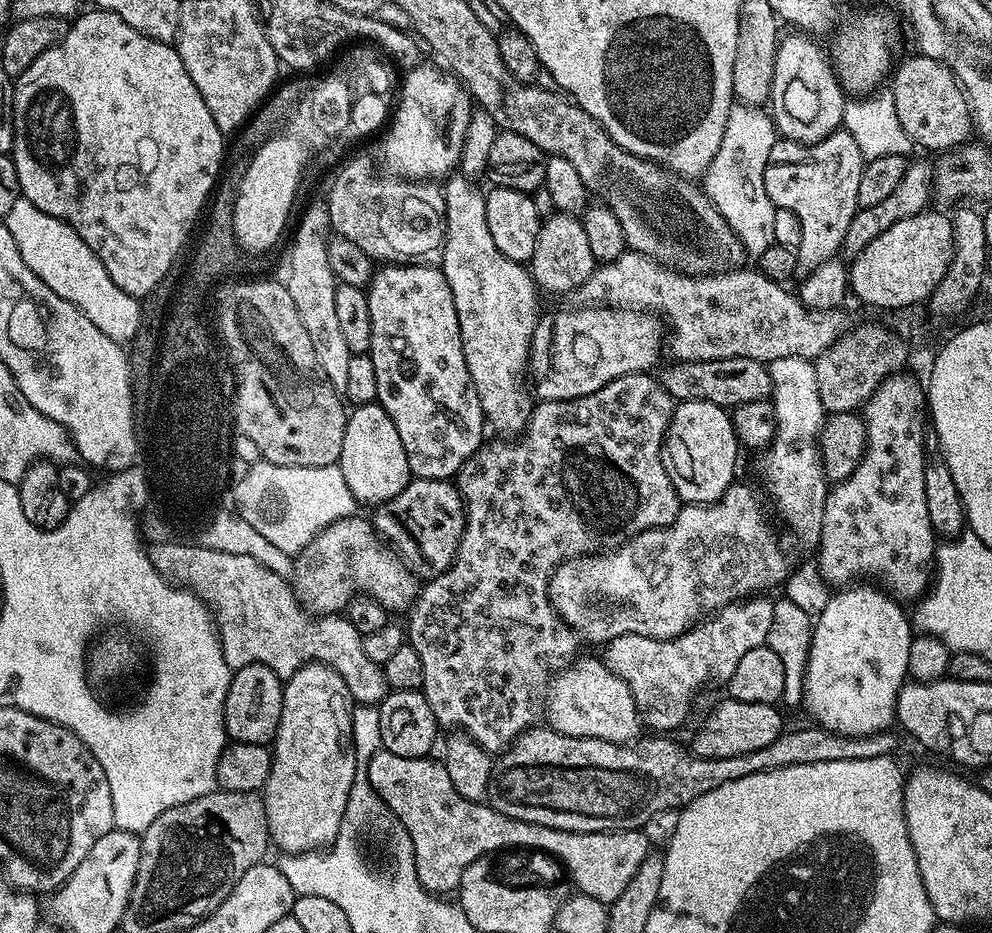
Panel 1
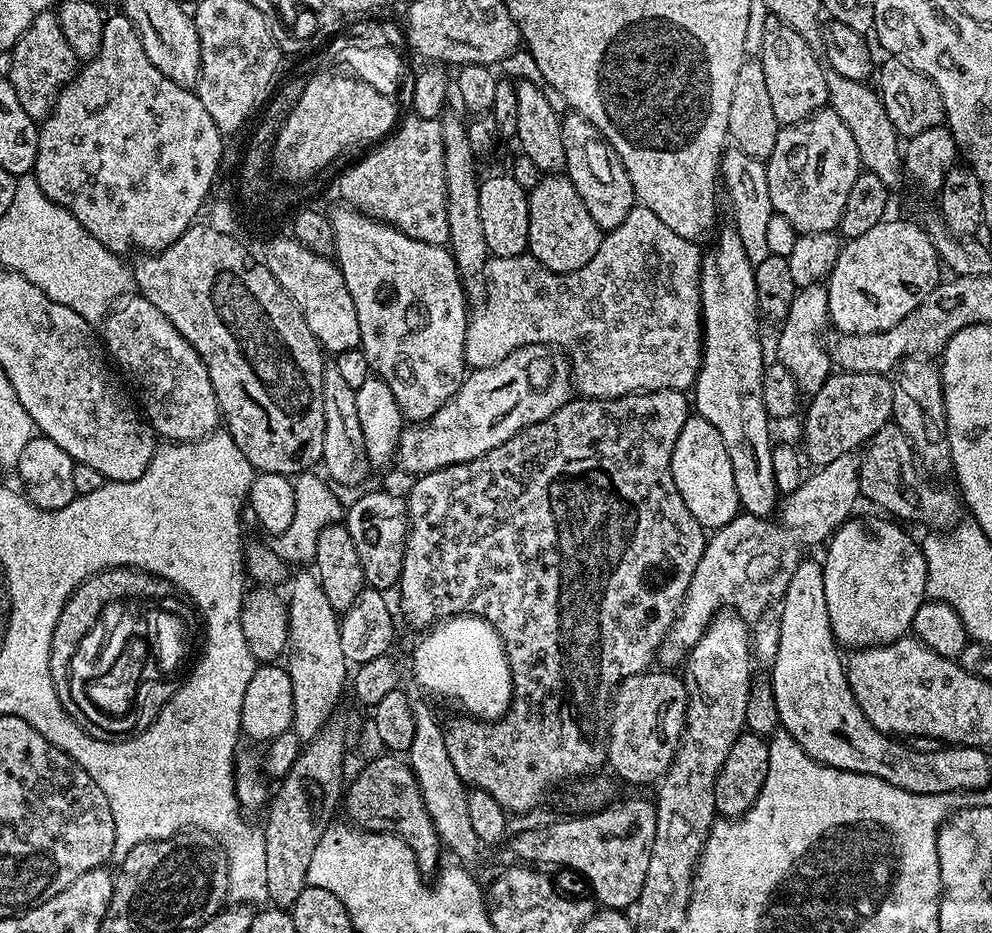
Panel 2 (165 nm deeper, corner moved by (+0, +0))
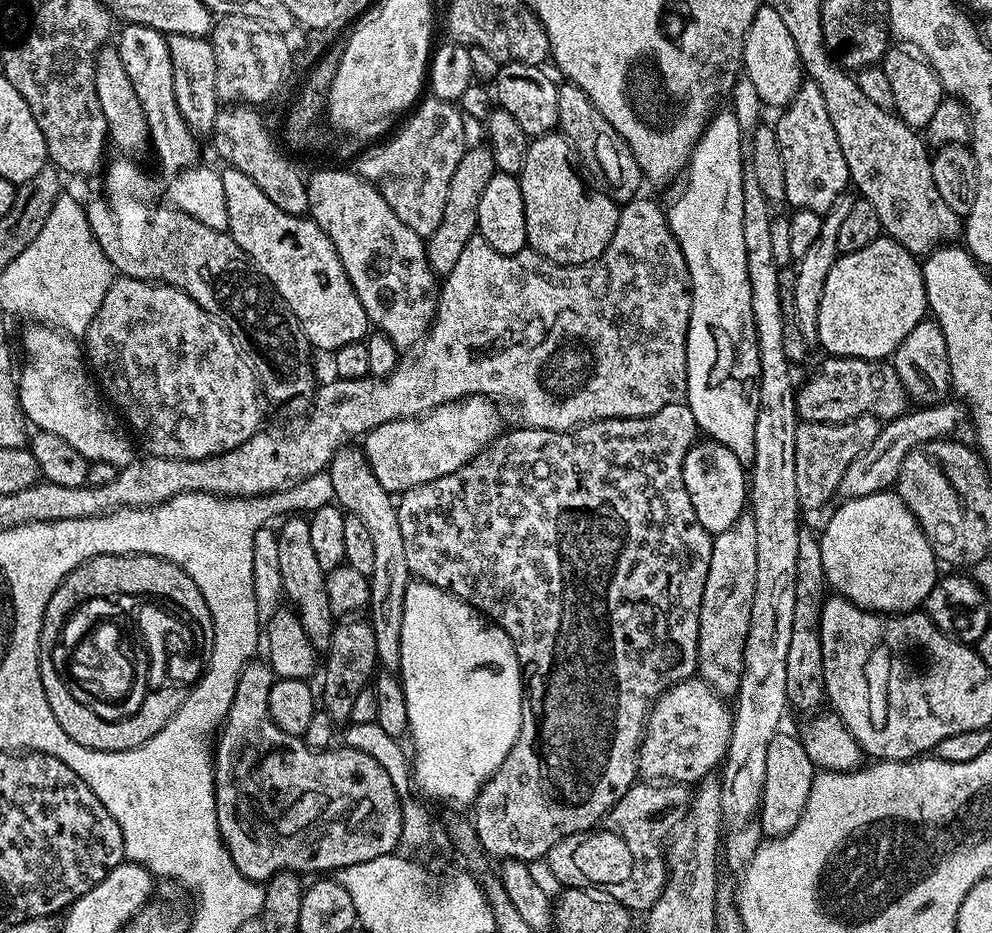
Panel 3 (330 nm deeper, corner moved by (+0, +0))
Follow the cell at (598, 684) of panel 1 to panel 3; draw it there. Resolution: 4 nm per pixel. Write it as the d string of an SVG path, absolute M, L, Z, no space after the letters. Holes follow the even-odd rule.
M699 678L666 689L652 705L638 753L638 772L652 782L695 785L713 773L728 755L733 713L710 685Z

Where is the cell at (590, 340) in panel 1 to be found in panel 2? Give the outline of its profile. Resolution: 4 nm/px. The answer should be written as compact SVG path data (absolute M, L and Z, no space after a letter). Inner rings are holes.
M547 344L522 346L494 366L471 369L460 383L459 390L433 414L431 420L409 423L400 436L398 464L417 477L439 468L482 458L482 454L502 446L502 442L514 438L514 434L522 429L550 418L550 414L568 403L573 392L572 370L563 352Z

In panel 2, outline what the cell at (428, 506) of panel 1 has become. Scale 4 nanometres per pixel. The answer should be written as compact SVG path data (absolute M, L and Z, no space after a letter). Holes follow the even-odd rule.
M368 492L360 496L346 508L346 523L350 538L354 538L354 547L358 550L358 559L362 561L364 583L370 588L381 590L395 589L400 582L404 569L404 551L408 545L408 501L403 495L395 496L392 492Z

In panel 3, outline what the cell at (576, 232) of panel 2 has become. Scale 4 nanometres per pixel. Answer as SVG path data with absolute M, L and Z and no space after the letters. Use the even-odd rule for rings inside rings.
M553 130L544 136L535 137L525 150L525 161L522 162L518 179L526 214L527 247L561 266L589 264L602 255L610 238L614 238L614 230L618 226L620 217L620 208L617 201L608 197L608 193L604 191L603 187L588 188L587 182L589 183L589 181L578 163L576 149L564 135Z

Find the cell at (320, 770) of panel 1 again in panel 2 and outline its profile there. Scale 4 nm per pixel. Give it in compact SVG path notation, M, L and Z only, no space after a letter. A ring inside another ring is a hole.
M315 571L300 572L291 577L292 597L287 597L288 605L288 646L286 649L286 667L290 674L290 686L294 686L294 718L291 731L301 738L311 738L324 731L329 720L337 715L336 707L340 704L340 695L346 692L350 680L350 665L342 654L342 638L340 637L340 616L330 606L326 593L322 590L322 582Z

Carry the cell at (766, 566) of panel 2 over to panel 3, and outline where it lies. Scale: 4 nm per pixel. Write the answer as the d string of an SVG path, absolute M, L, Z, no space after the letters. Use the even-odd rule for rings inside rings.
M945 402L931 406L920 406L909 410L903 416L887 421L881 427L878 438L850 466L846 466L846 474L842 474L839 495L844 500L862 498L866 494L889 491L895 485L898 474L902 470L902 462L906 454L916 448L923 448L926 442L942 440L953 435L952 432L960 424L960 419L966 416L965 409L959 403Z

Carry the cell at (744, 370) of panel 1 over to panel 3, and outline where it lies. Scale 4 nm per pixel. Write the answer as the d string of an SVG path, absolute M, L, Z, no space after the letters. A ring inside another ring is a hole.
M828 356L816 368L816 373L796 388L796 414L801 421L810 424L845 424L859 416L875 416L881 422L887 422L903 416L909 411L910 401L894 366L888 360L867 360L866 358L846 358Z

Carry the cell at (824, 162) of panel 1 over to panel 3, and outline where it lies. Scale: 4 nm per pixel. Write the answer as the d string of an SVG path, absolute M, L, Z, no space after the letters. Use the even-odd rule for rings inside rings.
M805 79L796 97L777 116L780 117L774 120L774 127L786 170L787 203L796 210L829 212L839 196L845 195L844 187L849 187L850 181L842 146L838 146L838 134L834 134L830 114L826 114L822 90L812 80Z

